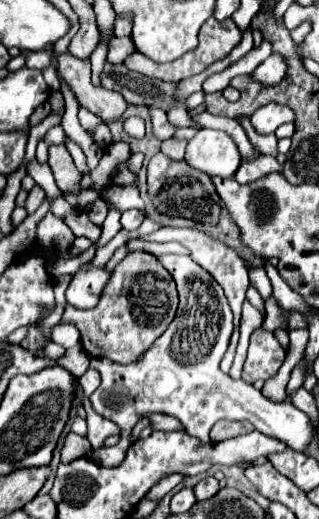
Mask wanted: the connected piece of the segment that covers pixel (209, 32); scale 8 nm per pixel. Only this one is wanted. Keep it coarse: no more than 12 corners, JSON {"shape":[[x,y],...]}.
{"shape":[[209,18],[199,46],[179,60],[157,64],[141,54],[129,70],[163,82],[179,82],[223,60],[241,42],[231,18]]}

